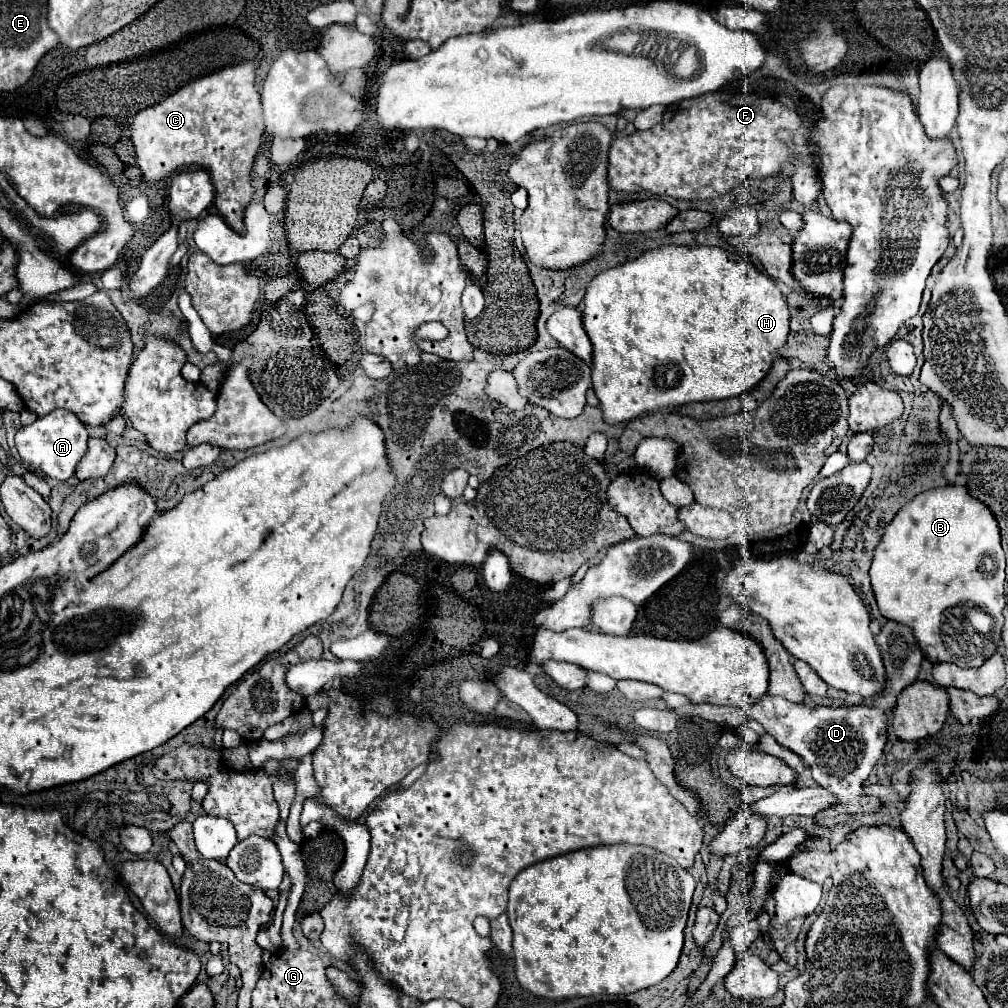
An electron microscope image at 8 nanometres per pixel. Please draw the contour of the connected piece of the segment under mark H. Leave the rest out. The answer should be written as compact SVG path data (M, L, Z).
M665 245L653 251L647 251L639 255L633 261L627 261L619 267L607 269L601 275L597 275L589 287L587 295L583 299L583 325L585 331L593 343L593 389L601 401L601 411L603 419L609 425L619 425L625 421L631 421L643 413L655 411L655 409L665 409L665 407L677 407L677 405L687 405L695 401L715 401L715 399L729 399L737 397L749 389L753 389L767 373L769 367L773 365L773 359L777 351L787 343L787 333L789 333L789 321L791 321L791 311L789 305L775 285L775 281L755 269L751 261L747 261L741 255L729 253L721 247L710 246L678 246Z

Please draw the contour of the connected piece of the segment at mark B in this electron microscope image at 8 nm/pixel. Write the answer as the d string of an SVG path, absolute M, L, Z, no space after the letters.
M945 485L919 493L887 525L873 555L871 587L881 615L909 625L927 659L935 663L949 661L959 667L979 667L997 651L1003 629L1005 553L999 539L993 511L969 495L965 485Z

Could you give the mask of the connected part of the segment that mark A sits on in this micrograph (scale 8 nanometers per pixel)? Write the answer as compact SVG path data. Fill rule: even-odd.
M57 409L41 419L37 419L35 423L21 427L15 435L15 447L19 451L21 461L25 461L27 465L31 465L35 469L41 469L51 479L65 481L71 475L75 475L77 463L85 457L87 439L89 439L87 429L77 419L77 415L73 415L71 411L65 411L65 409Z

